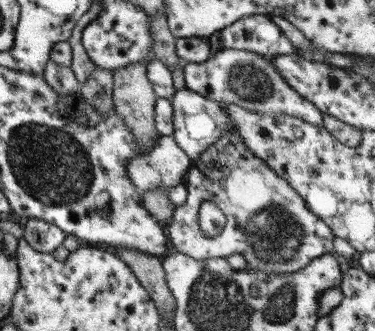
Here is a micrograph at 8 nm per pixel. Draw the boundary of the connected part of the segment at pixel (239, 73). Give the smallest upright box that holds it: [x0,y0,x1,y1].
[184,48,323,125]

